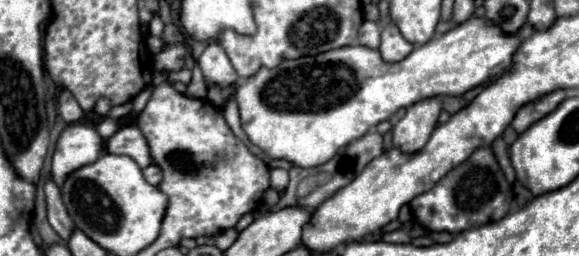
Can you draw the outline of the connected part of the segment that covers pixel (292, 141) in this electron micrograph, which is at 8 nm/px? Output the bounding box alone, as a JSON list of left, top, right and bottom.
[234,18,520,168]

